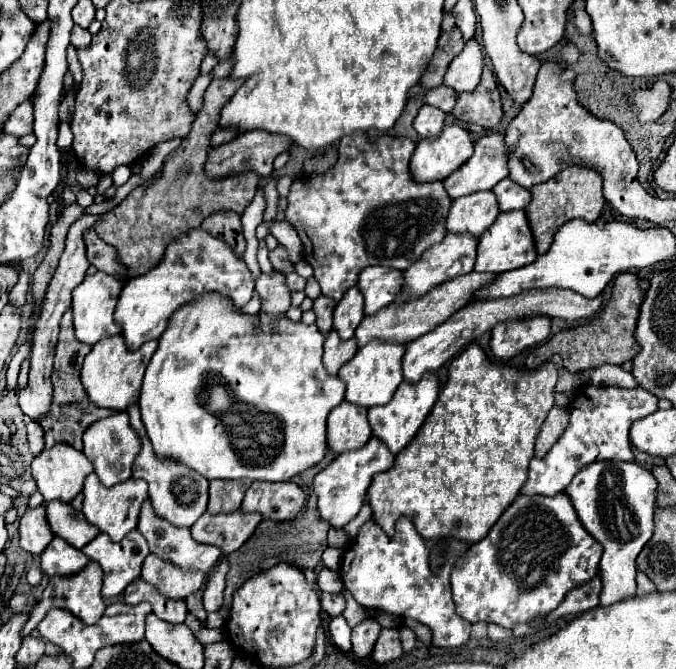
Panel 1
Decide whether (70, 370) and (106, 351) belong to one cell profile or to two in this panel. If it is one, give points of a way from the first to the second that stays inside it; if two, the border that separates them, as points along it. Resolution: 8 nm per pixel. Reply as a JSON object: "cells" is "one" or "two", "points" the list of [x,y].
{"cells":"two","points":[[92,346],[92,350],[84,359],[81,370],[82,385],[86,390],[87,398],[90,398],[91,402],[95,403],[95,406],[112,411]]}

